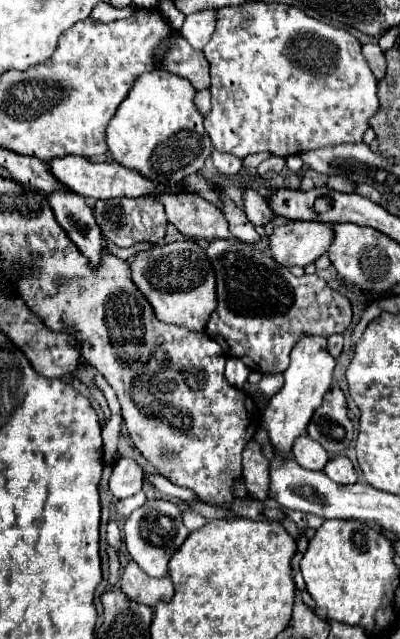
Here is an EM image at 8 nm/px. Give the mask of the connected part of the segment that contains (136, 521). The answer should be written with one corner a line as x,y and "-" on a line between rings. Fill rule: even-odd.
164,499
146,501
124,523
126,549
132,555
132,559
138,563
138,567
144,569
146,575
150,575
150,577
166,577
168,575
170,557
186,541
188,533
190,531
184,527
178,507
172,501
164,501

